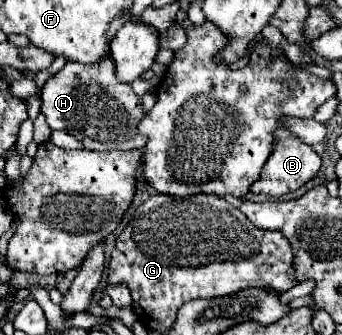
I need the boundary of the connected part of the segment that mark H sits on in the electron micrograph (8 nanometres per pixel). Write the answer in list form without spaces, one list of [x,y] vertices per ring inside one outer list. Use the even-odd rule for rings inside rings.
[[[106,58],[98,66],[66,62],[42,88],[42,114],[52,130],[64,130],[82,142],[86,150],[134,150],[146,146],[146,136],[138,134],[138,122],[144,118],[142,100],[130,84],[122,84],[114,74],[114,60]]]

